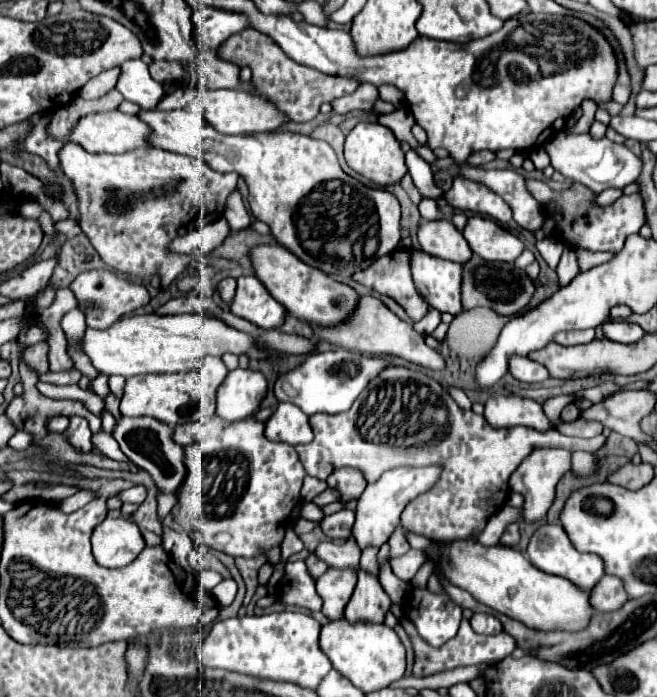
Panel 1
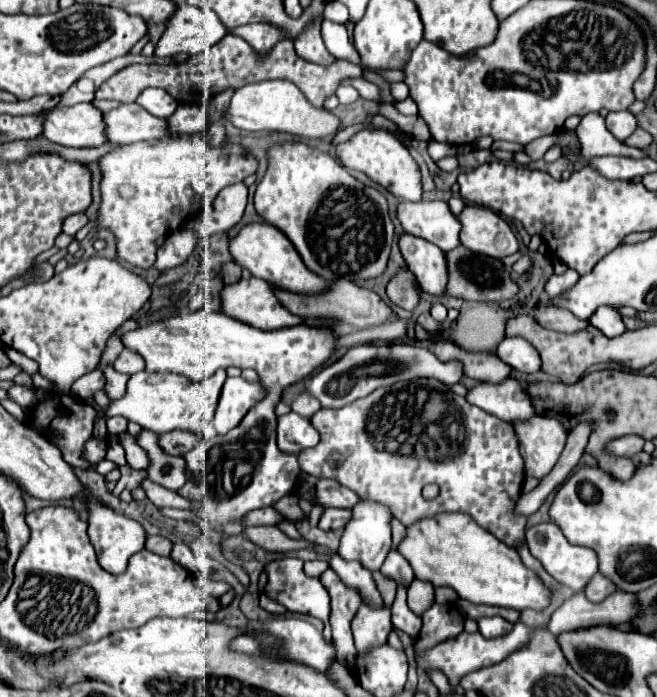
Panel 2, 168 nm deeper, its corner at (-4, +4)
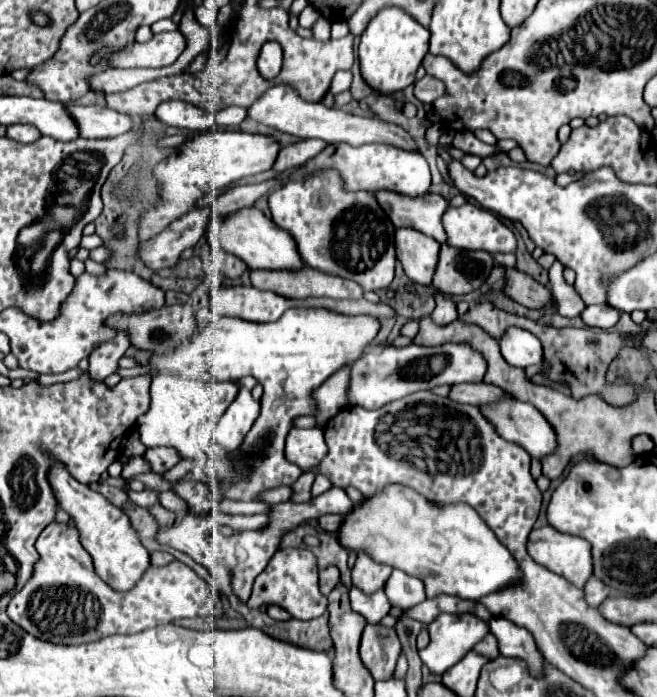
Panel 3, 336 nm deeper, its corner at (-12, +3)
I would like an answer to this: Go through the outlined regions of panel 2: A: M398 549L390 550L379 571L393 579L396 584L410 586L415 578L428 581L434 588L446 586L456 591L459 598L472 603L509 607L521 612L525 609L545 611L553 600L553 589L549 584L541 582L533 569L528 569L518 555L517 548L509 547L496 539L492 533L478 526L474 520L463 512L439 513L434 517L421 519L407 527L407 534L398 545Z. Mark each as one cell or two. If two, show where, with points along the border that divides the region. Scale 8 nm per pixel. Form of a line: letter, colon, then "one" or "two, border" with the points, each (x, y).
A: two, border (396, 550), (408, 561), (415, 577)

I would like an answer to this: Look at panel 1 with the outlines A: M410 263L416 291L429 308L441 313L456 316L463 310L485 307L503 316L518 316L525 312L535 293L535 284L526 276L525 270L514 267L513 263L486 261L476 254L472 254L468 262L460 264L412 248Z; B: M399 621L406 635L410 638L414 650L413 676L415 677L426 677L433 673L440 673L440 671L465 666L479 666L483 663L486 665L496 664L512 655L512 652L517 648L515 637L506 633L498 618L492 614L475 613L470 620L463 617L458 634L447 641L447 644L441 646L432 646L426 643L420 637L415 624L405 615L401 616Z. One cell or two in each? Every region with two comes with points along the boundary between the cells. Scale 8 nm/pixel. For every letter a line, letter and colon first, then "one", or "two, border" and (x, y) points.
A: two, border (462, 264), (459, 297), (463, 309)
B: two, border (470, 620), (469, 624), (471, 627), (480, 634), (496, 634), (503, 630)

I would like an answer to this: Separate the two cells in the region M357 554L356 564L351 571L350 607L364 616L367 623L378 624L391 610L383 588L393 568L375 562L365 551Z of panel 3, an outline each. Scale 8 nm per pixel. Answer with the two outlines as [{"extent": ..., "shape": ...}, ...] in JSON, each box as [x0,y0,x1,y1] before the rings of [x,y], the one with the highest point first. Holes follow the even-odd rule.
[{"extent":[352,551,393,595],"shape":[[[360,551],[356,564],[352,568],[352,587],[358,588],[363,594],[371,595],[383,590],[393,568],[388,565],[375,562],[371,555]]]},{"extent":[349,587,391,624],"shape":[[[352,587],[349,591],[349,599],[352,610],[364,616],[364,619],[370,624],[378,624],[391,610],[384,589],[376,591],[375,594],[367,595],[358,588]]]}]

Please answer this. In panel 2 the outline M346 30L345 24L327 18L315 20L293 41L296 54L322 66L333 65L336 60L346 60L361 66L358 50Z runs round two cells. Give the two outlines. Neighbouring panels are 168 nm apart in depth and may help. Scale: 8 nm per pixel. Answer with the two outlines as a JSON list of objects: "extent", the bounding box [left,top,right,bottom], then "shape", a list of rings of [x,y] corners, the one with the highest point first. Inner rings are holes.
[{"extent":[321,19,361,66],"shape":[[[330,19],[321,20],[321,37],[324,46],[336,60],[346,60],[354,65],[361,66],[360,55],[353,45],[353,40],[348,37],[345,24],[340,24]]]},{"extent":[293,20,336,66],"shape":[[[315,20],[309,25],[304,33],[296,41],[293,41],[295,51],[302,59],[307,59],[310,63],[329,66],[336,61],[335,57],[328,52],[321,37],[321,20]]]}]

